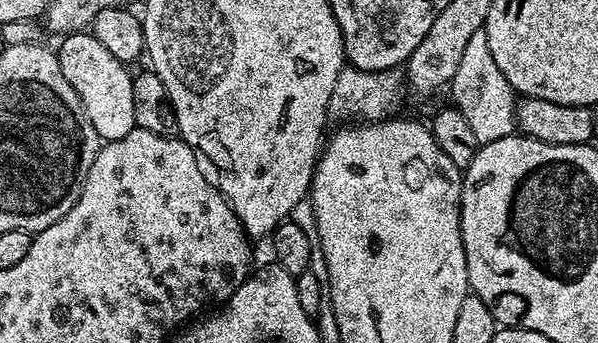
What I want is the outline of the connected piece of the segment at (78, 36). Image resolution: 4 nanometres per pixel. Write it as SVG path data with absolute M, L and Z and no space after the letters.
M90 32L68 34L59 42L62 43L56 46L56 53L60 72L64 72L64 80L68 80L72 88L76 88L76 96L80 96L80 104L84 108L86 119L90 121L92 128L96 128L99 139L115 142L128 136L128 132L132 132L136 127L132 104L132 74L131 71L126 71L129 70L127 63L116 60L116 56L112 56L112 52L108 52L108 48L104 48L104 44L100 44L100 40L96 40Z

